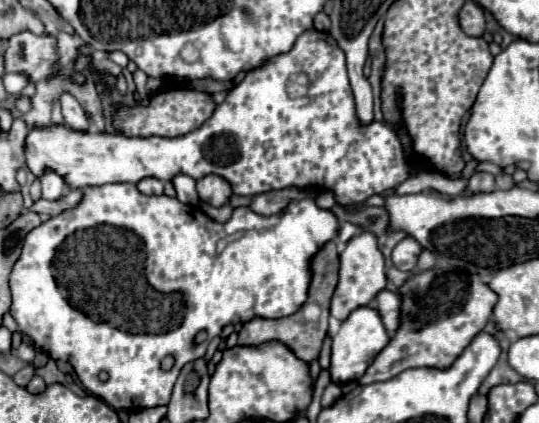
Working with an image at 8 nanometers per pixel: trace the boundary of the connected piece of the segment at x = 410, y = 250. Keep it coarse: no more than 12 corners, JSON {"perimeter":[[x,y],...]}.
{"perimeter":[[405,237],[393,249],[393,265],[413,271],[421,245]]}

